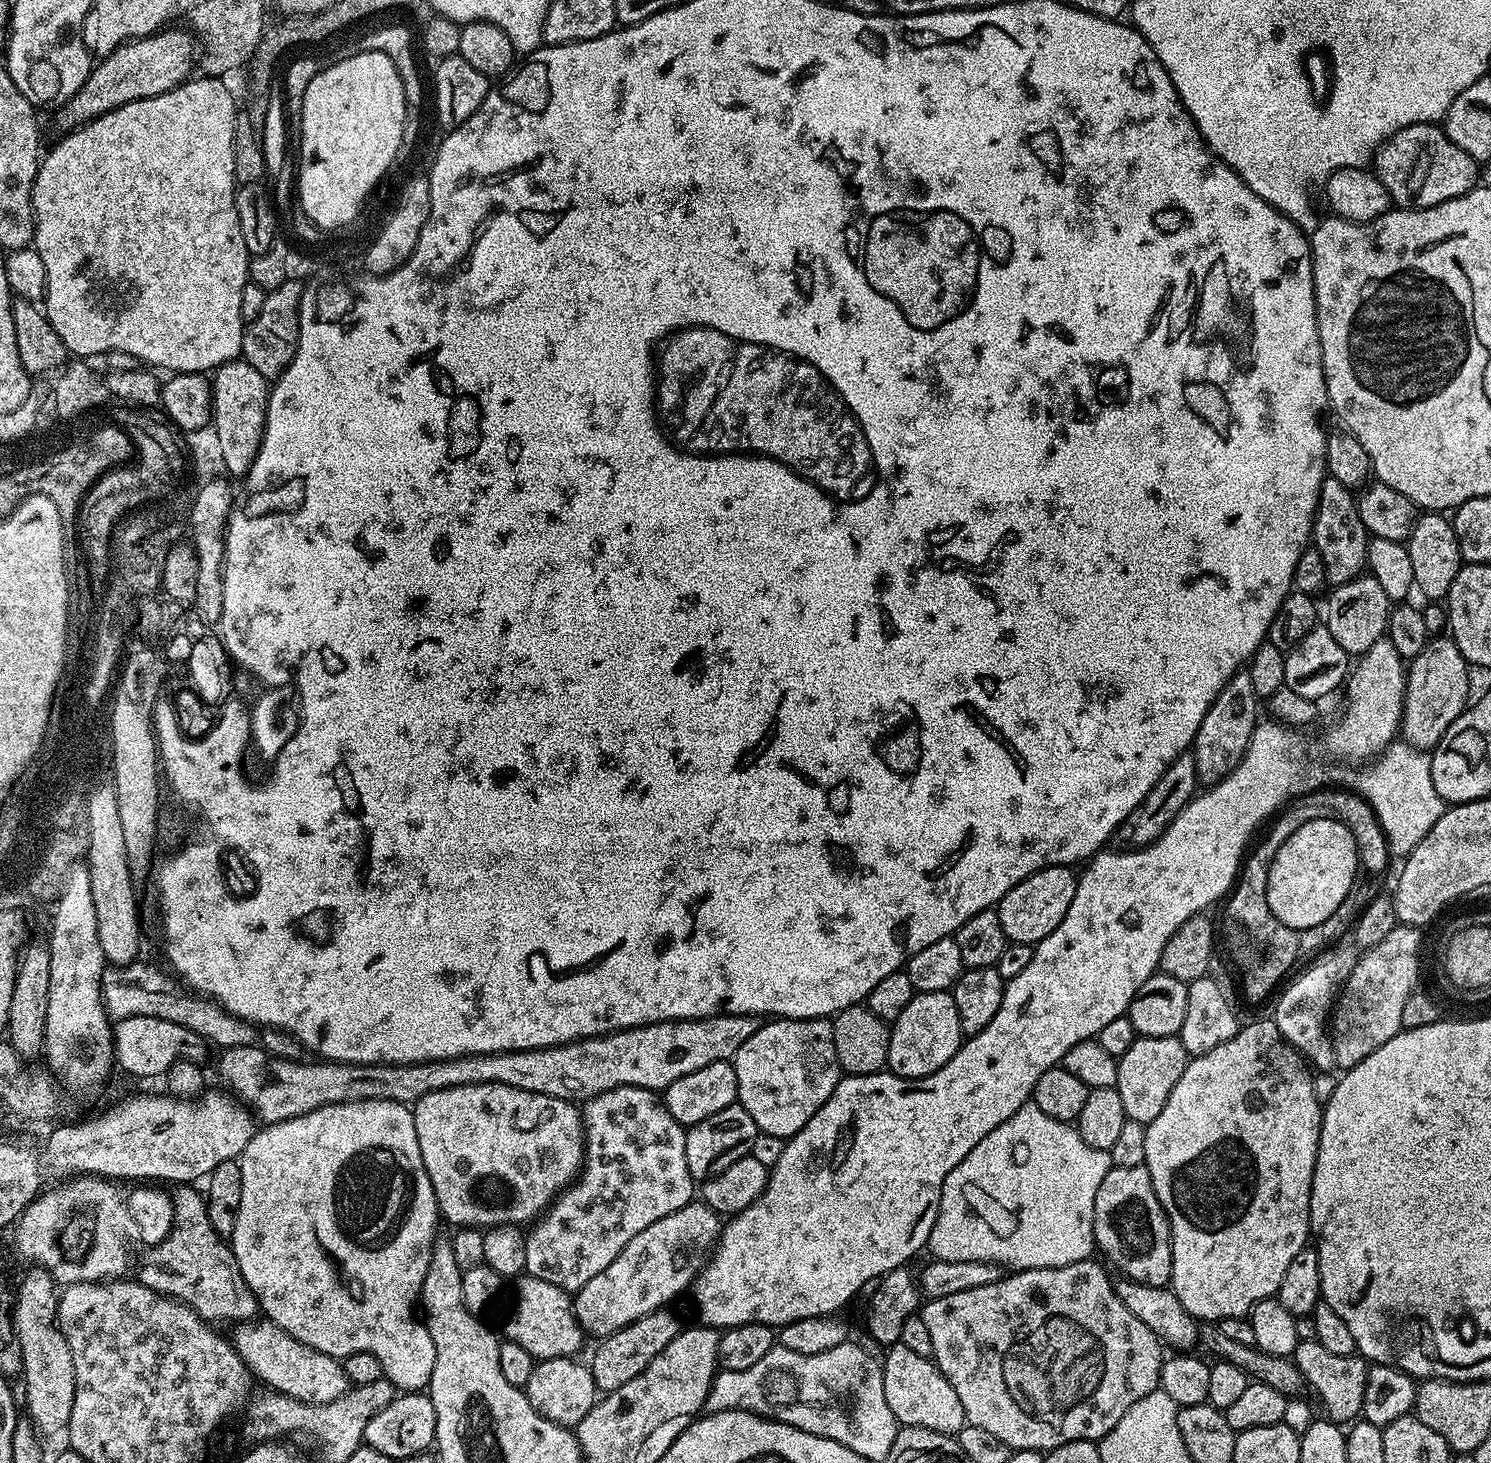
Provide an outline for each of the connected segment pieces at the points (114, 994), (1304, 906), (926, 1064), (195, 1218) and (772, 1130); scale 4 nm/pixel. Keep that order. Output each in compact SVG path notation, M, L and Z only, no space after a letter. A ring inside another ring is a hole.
M140 963L108 966L104 969L100 979L100 996L104 999L104 1008L113 1021L145 1016L146 1018L162 1018L170 1022L178 1022L178 1026L198 1034L203 1040L207 1040L209 1045L216 1047L217 1044L217 1049L220 1050L253 1043L253 1025L247 1024L246 1021L240 1020L236 1016L231 1016L215 1000L193 994L191 991L177 986L171 979L168 981L154 965Z
M1318 818L1298 826L1298 830L1289 832L1282 850L1274 854L1274 866L1270 866L1266 902L1270 902L1274 918L1297 930L1325 922L1346 898L1358 862L1356 839L1343 821Z
M951 991L947 992L916 992L910 1006L898 1014L898 1018L890 1024L890 1050L888 1051L887 1071L893 1076L901 1076L903 1080L921 1080L946 1066L950 1058L961 1046L965 1039L962 1026L958 1022L958 1006L954 1006Z
M180 1186L171 1193L172 1205L175 1208L174 1227L160 1244L155 1245L147 1254L149 1264L144 1268L143 1283L160 1293L161 1296L171 1296L173 1300L180 1301L187 1308L194 1311L209 1324L246 1324L255 1321L258 1316L258 1305L250 1286L242 1278L242 1270L232 1253L229 1243L217 1235L210 1226L207 1199L196 1186Z
M769 1019L746 1042L734 1058L738 1074L738 1103L754 1118L757 1129L771 1136L791 1138L814 1118L841 1080L838 1054L834 1054L831 1019Z

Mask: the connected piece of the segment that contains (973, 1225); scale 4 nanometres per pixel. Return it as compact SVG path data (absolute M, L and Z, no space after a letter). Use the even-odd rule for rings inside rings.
M1026 1103L1014 1118L994 1126L950 1174L942 1186L942 1198L927 1251L946 1262L990 1262L1008 1270L1057 1268L1082 1262L1093 1255L1094 1198L1102 1178L1112 1168L1112 1153L1094 1150L1082 1142L1082 1134L1069 1121L1042 1114L1034 1103Z

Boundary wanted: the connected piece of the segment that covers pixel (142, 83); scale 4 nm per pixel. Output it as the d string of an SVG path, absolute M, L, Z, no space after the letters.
M176 26L165 27L159 32L153 32L151 36L128 40L125 44L120 44L108 56L97 59L92 65L92 73L88 75L86 82L82 82L78 94L74 94L74 98L70 98L65 104L55 109L56 124L64 128L60 130L81 128L102 114L110 114L110 110L118 110L130 102L161 96L185 83L193 75L192 67L195 64L197 67L198 64L198 41L191 31L183 32L180 28L172 27Z

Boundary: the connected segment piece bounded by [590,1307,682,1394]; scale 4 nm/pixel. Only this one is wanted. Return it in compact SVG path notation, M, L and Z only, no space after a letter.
M659 1308L657 1312L638 1318L638 1322L603 1337L597 1343L600 1345L592 1356L590 1369L593 1381L601 1393L618 1390L618 1386L626 1386L630 1378L638 1378L638 1374L642 1374L642 1370L646 1370L646 1366L650 1366L650 1362L654 1362L654 1358L658 1358L658 1354L662 1354L662 1350L666 1350L666 1346L670 1346L670 1342L674 1342L674 1338L680 1335L682 1323L674 1313L668 1311L672 1310Z

